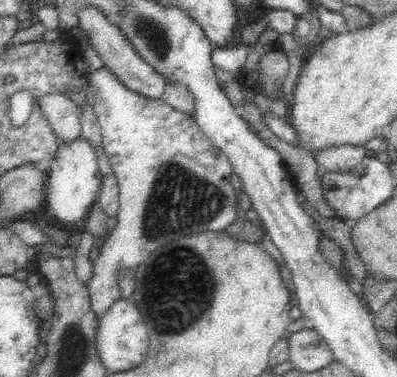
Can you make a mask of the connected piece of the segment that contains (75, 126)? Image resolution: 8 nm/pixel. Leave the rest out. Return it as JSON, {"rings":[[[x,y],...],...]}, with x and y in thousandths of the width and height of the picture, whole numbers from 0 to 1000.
{"rings":[[[154,247],[101,260],[103,292],[136,353],[161,379],[181,379],[204,363],[204,297],[189,271]]]}

